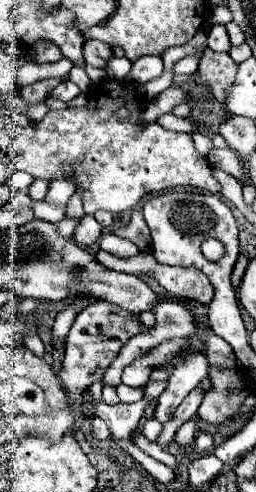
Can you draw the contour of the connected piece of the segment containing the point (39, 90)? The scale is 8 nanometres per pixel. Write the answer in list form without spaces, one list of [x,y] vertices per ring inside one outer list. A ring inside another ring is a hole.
[[[48,78],[48,80],[40,80],[40,82],[34,82],[30,86],[24,86],[20,90],[22,98],[28,100],[28,102],[42,102],[46,98],[46,94],[56,86],[60,84],[60,78]]]

